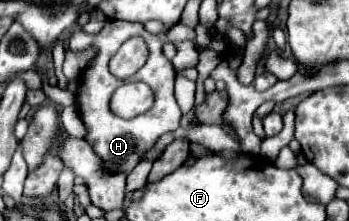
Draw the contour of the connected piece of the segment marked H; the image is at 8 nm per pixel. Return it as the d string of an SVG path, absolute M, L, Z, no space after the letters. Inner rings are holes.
M112 20L110 24L104 26L104 30L96 36L86 34L82 30L76 30L70 36L70 50L86 50L88 46L94 46L98 50L98 54L94 56L94 60L90 60L90 64L82 70L82 80L76 92L76 106L78 106L78 116L84 122L88 134L86 134L86 142L92 144L94 152L98 154L98 158L102 160L104 172L132 172L132 168L138 166L138 162L142 160L142 156L146 156L146 152L156 144L158 136L166 134L166 132L174 132L180 126L180 118L182 112L176 104L174 98L174 66L172 62L164 56L162 46L166 42L184 42L186 40L194 41L196 38L195 30L184 26L184 24L176 24L170 28L168 34L150 34L142 24L138 22L126 22L126 20ZM132 36L142 36L150 48L150 58L148 62L126 82L146 82L152 86L154 94L156 94L156 102L154 108L138 118L132 120L124 120L118 118L112 110L110 110L110 98L114 94L114 90L118 86L124 84L124 80L112 76L108 72L108 62L112 58L112 54L118 52L118 48L122 46L122 40L128 40Z

